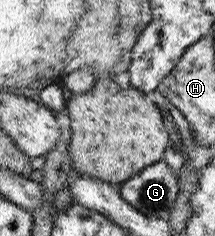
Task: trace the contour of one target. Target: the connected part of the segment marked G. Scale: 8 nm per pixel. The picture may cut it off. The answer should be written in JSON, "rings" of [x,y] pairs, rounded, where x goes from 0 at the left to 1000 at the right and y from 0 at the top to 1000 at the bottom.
{"rings":[[[753,678],[684,708],[637,746],[558,788],[563,826],[595,860],[712,928],[791,932],[847,792],[809,716]]]}

